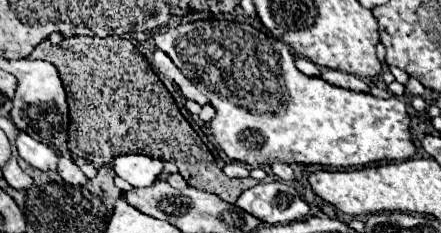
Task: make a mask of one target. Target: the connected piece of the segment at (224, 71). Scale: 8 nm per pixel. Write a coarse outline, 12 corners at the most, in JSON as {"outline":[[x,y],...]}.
{"outline":[[248,23],[152,41],[250,167],[416,155],[400,99],[306,77]]}

